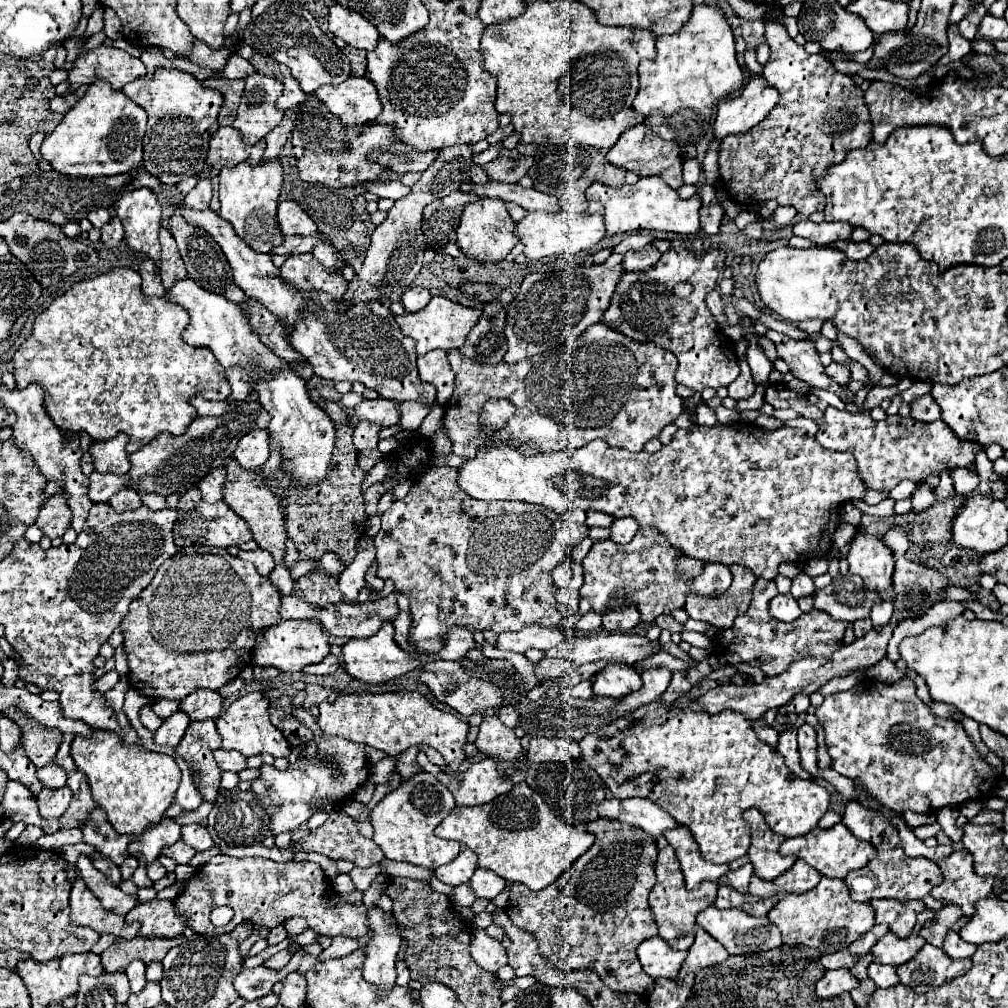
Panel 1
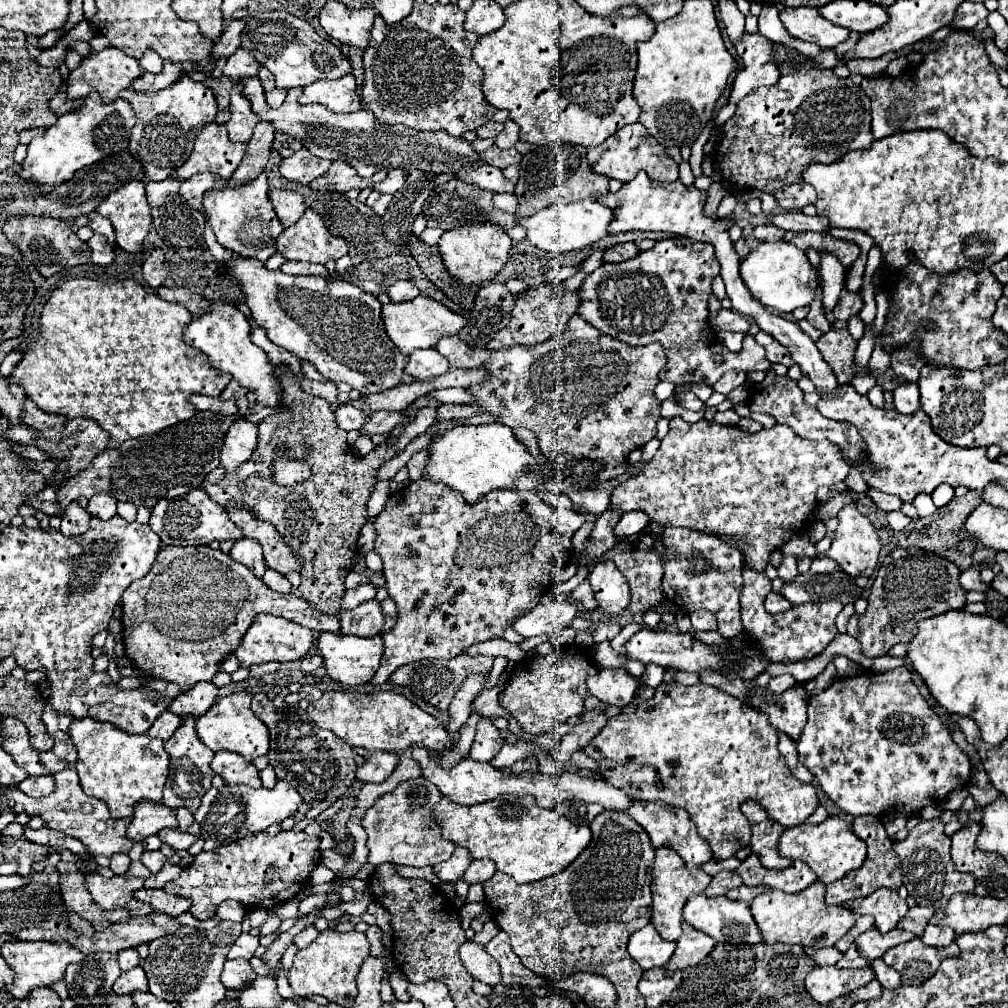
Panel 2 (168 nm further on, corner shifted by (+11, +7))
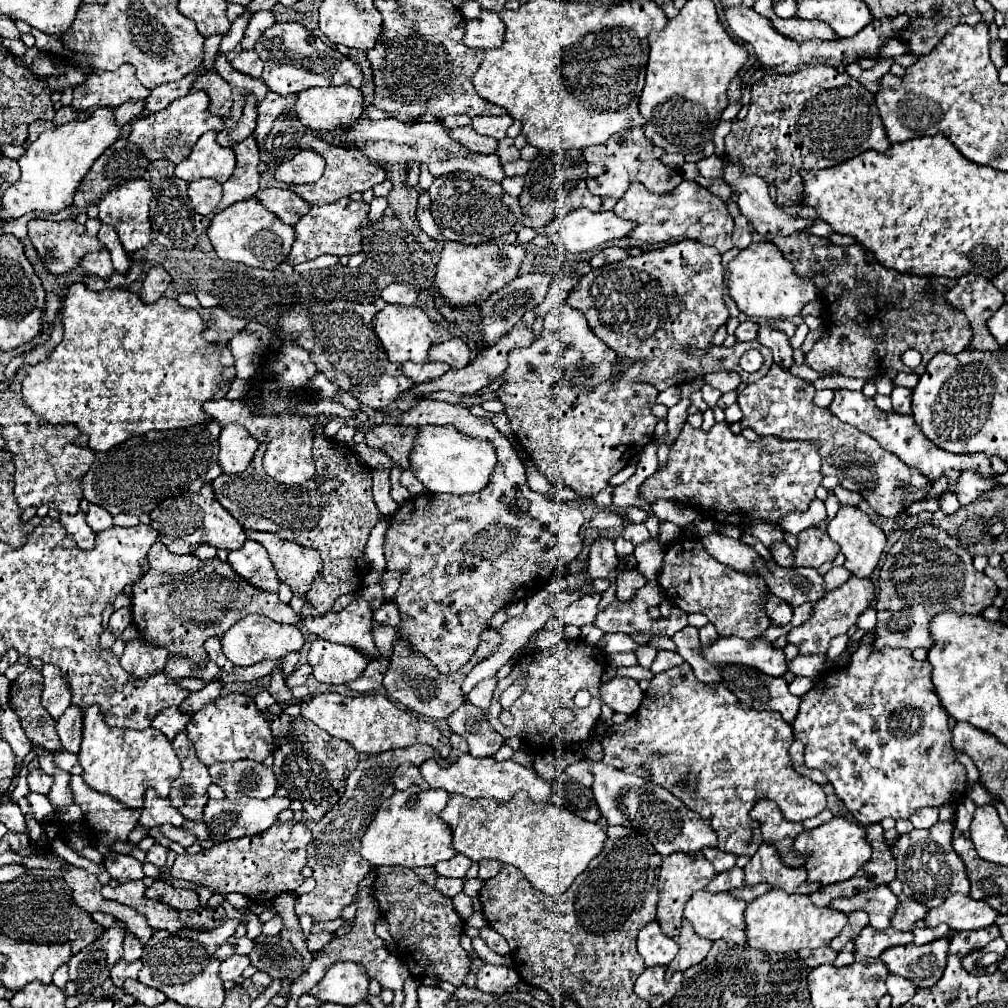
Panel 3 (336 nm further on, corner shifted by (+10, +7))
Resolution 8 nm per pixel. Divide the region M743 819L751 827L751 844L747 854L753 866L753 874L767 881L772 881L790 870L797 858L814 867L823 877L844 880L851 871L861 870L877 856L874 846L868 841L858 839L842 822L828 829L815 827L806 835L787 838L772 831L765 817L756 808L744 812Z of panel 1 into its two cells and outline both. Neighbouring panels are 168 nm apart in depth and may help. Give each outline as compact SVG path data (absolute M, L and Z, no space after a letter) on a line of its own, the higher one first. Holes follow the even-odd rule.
M756 808L744 812L743 819L751 827L751 844L747 854L753 866L753 874L772 881L790 870L797 858L783 856L779 852L780 846L787 837L772 831L765 817Z
M837 823L834 827L822 829L815 827L806 835L786 838L779 848L780 855L794 856L803 859L807 865L814 867L815 871L827 878L845 877L854 870L861 870L877 856L876 849L868 841L858 839L844 823Z

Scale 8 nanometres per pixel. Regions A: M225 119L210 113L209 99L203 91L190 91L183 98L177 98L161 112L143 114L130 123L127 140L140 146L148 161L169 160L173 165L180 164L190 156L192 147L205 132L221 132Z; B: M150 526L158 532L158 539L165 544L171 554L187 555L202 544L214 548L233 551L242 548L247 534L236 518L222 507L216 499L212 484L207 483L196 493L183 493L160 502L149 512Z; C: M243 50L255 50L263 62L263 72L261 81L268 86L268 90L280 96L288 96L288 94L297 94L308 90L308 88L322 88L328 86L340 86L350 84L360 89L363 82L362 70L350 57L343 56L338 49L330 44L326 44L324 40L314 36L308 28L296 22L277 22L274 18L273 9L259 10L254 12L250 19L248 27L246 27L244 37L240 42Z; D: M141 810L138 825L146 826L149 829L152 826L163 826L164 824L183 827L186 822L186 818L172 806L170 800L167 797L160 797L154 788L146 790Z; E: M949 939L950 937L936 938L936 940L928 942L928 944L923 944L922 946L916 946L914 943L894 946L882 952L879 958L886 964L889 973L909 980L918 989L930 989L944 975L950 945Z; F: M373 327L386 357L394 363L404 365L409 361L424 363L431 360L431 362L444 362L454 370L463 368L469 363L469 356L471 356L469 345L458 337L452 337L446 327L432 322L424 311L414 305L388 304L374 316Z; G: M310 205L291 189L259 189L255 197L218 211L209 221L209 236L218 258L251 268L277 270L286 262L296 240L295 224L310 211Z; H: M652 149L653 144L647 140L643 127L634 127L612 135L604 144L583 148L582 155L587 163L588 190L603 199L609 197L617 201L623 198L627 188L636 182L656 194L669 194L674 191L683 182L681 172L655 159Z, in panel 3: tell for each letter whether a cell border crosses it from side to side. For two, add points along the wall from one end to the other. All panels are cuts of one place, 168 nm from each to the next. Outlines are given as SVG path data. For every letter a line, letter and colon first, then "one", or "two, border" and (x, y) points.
A: one
B: one
C: two, border (277, 23), (271, 25), (257, 39), (253, 48)
D: one
E: one
F: two, border (452, 337), (434, 344), (427, 351), (426, 357), (428, 359)
G: two, border (255, 196), (261, 204), (280, 220), (293, 226)
H: one

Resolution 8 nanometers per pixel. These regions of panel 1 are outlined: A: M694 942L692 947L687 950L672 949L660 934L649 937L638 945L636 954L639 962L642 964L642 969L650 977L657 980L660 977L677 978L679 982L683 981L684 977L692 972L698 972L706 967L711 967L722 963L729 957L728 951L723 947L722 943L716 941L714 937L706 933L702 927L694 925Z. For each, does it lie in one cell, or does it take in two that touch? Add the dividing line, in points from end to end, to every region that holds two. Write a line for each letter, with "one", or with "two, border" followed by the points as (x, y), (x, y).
A: two, border (687, 950), (682, 966), (676, 975), (677, 977)

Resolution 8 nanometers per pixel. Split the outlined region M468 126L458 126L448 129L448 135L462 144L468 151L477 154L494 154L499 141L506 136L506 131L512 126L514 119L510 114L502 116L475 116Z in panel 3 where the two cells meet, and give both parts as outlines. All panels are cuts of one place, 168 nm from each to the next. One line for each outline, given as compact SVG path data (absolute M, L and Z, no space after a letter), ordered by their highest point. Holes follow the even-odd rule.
M505 113L502 116L475 116L471 118L470 124L473 131L477 134L486 137L492 137L495 140L503 140L506 136L506 131L512 126L514 119L510 114Z
M470 125L448 129L448 135L462 144L463 148L468 148L468 151L477 152L477 154L494 154L499 146L498 140L477 134Z

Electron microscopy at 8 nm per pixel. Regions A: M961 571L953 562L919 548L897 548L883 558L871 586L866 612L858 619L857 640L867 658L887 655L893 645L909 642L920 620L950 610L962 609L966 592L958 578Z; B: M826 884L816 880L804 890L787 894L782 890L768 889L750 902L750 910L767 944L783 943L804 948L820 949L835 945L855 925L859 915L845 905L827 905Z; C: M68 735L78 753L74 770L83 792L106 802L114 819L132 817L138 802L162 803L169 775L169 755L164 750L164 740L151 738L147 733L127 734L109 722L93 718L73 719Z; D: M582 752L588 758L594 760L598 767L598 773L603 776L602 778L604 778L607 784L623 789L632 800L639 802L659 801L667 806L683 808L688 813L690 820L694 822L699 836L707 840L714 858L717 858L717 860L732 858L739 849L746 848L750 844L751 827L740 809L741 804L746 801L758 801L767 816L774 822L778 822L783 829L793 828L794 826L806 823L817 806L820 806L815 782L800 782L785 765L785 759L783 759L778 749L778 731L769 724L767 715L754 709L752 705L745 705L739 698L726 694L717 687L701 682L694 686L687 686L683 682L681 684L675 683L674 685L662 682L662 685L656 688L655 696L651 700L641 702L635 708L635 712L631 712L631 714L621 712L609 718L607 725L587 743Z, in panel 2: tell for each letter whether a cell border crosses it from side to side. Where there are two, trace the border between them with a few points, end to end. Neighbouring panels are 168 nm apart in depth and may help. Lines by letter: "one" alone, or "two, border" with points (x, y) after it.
A: one
B: one
C: one
D: one

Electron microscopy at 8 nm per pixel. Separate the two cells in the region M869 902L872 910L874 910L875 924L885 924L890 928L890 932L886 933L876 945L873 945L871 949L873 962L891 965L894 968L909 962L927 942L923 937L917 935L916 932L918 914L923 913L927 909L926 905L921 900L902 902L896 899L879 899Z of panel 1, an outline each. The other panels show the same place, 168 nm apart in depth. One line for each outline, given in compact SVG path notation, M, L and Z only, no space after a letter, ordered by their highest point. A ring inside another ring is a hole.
M879 899L869 902L874 910L875 924L885 924L890 932L901 938L916 931L918 914L927 909L921 900Z
M916 931L903 938L888 932L876 945L873 945L871 949L873 962L891 965L894 968L902 966L913 959L926 942Z

